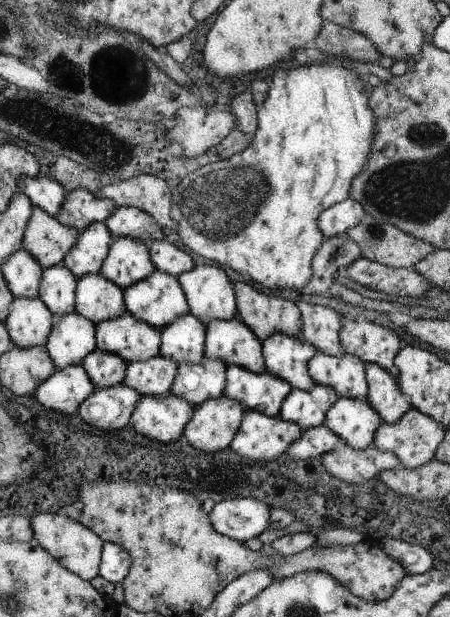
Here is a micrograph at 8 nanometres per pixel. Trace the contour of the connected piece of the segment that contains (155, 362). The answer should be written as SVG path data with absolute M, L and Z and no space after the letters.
M162 355L143 362L132 362L127 364L123 383L141 396L165 398L174 383L177 366Z

